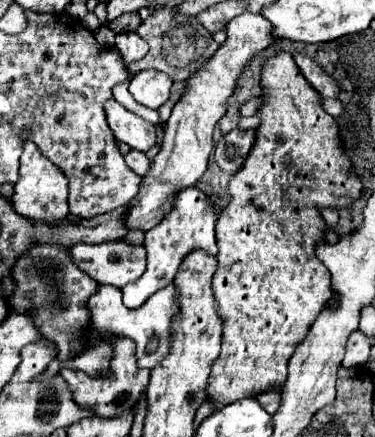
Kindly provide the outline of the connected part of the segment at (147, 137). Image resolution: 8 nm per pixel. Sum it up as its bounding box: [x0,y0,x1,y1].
[106,99,156,151]

